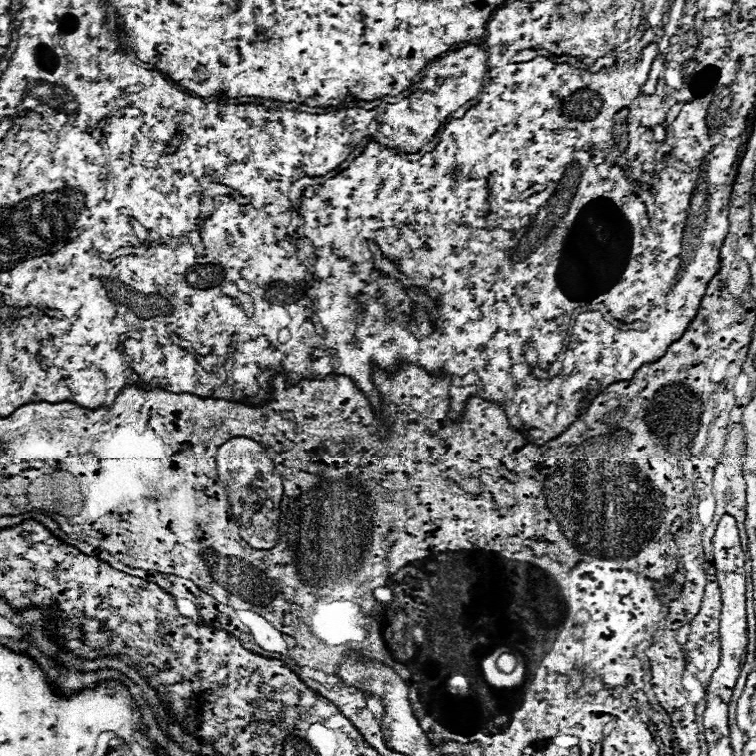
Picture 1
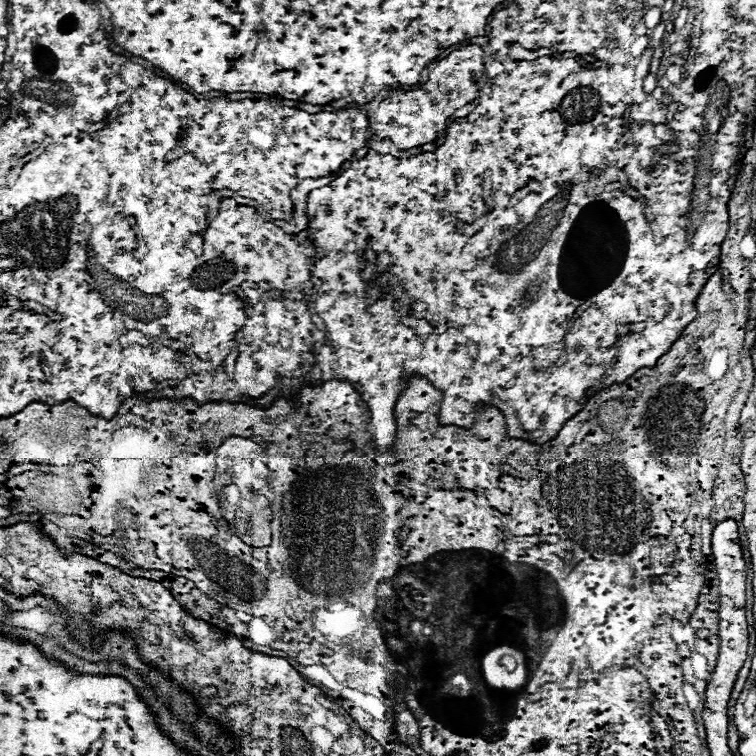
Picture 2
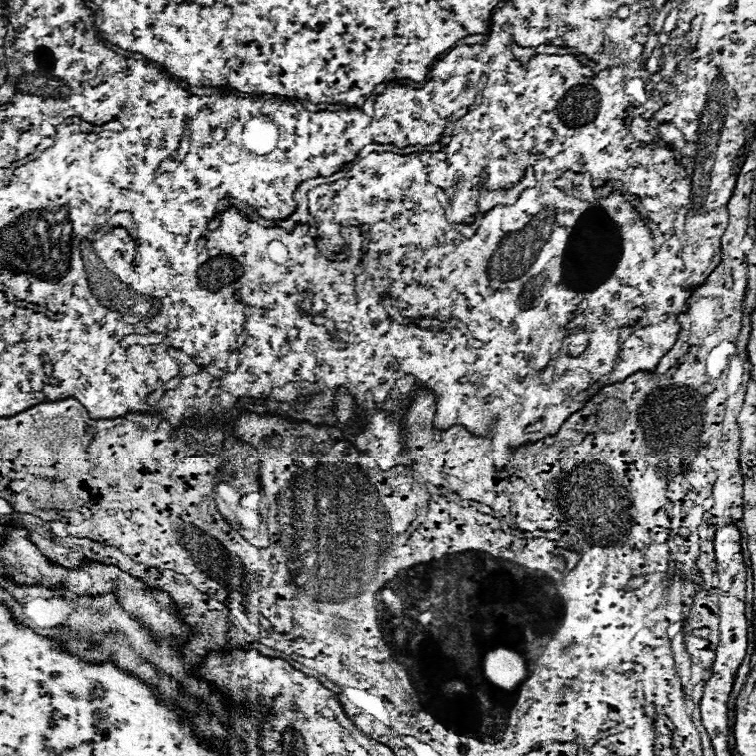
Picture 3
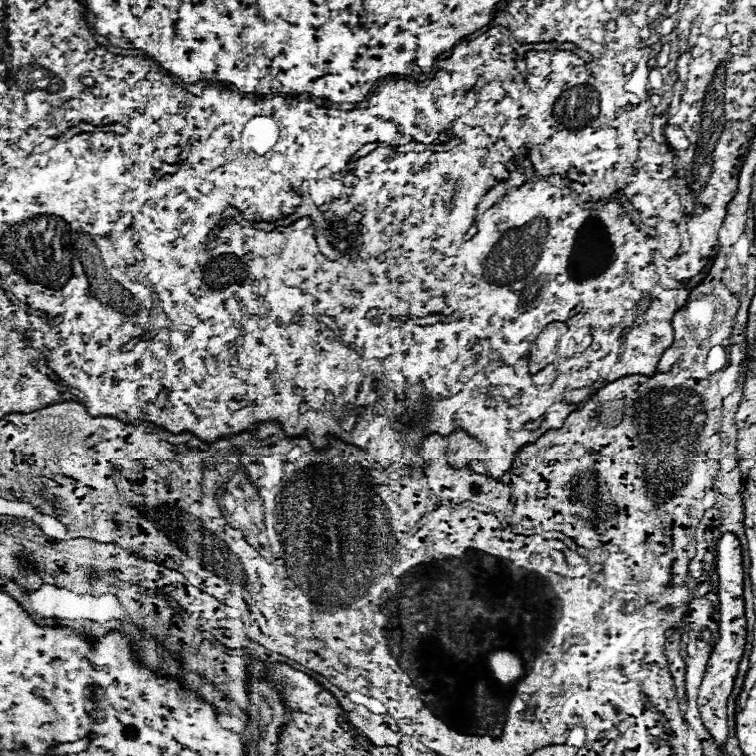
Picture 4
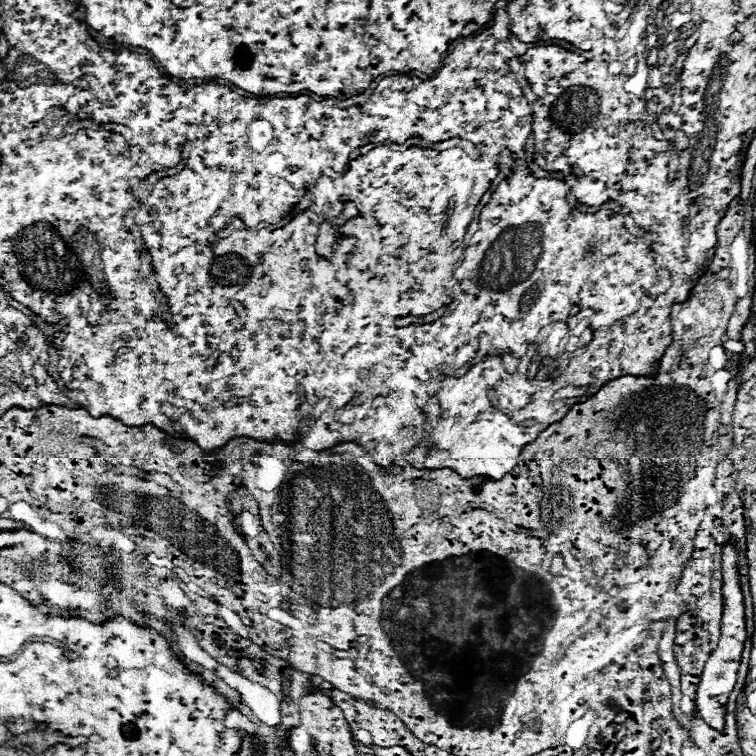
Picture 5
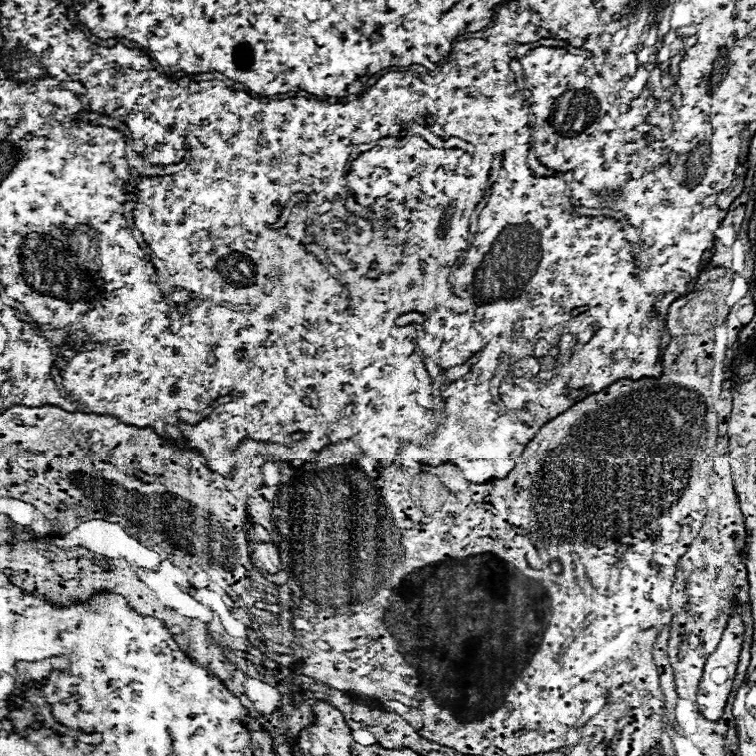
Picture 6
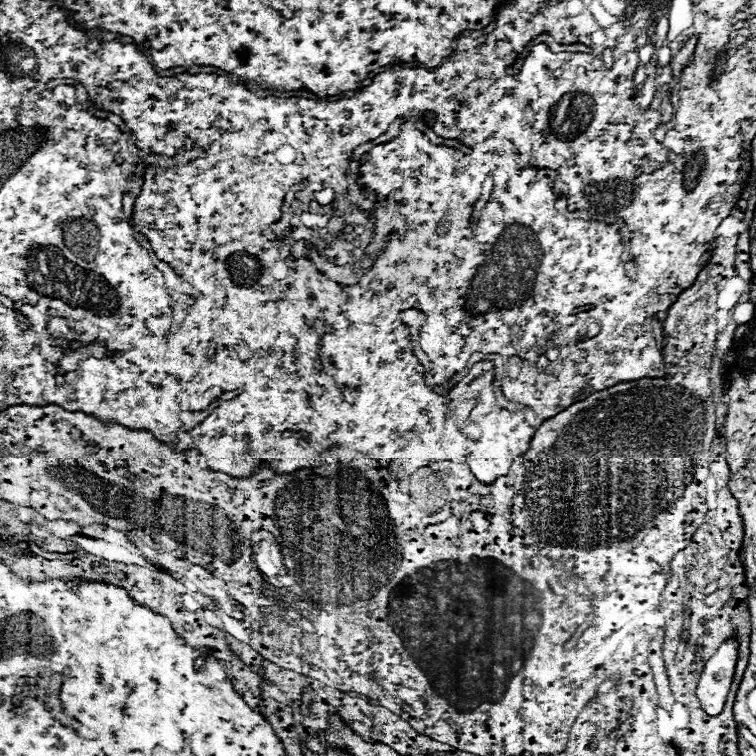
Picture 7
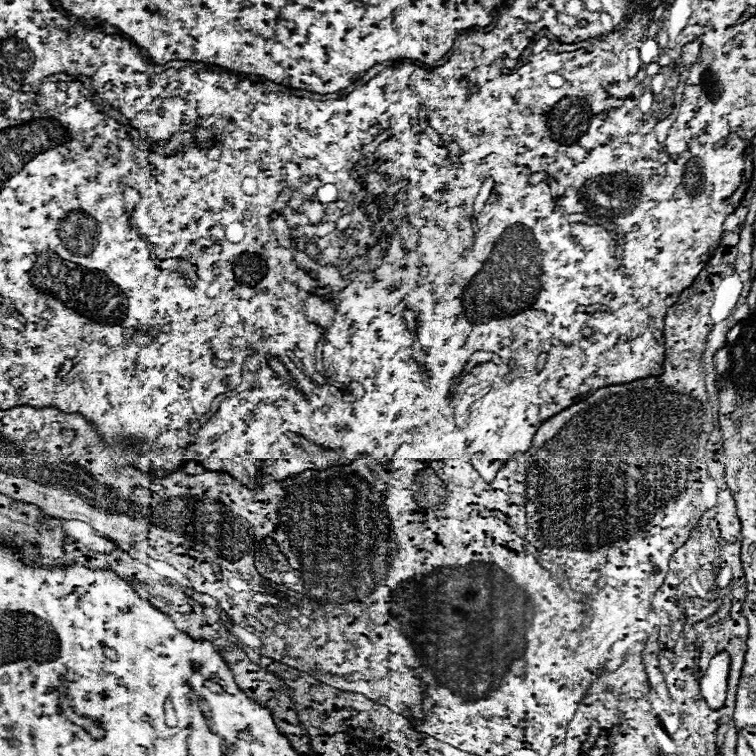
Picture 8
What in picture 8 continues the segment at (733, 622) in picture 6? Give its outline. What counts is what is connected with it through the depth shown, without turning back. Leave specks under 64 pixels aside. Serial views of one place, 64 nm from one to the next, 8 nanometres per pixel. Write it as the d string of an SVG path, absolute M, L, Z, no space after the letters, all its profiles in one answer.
M722 650L720 654L716 654L710 660L710 664L700 680L702 698L706 700L706 704L712 710L718 710L724 706L726 690L728 690L728 670L730 670L730 656L726 650Z

